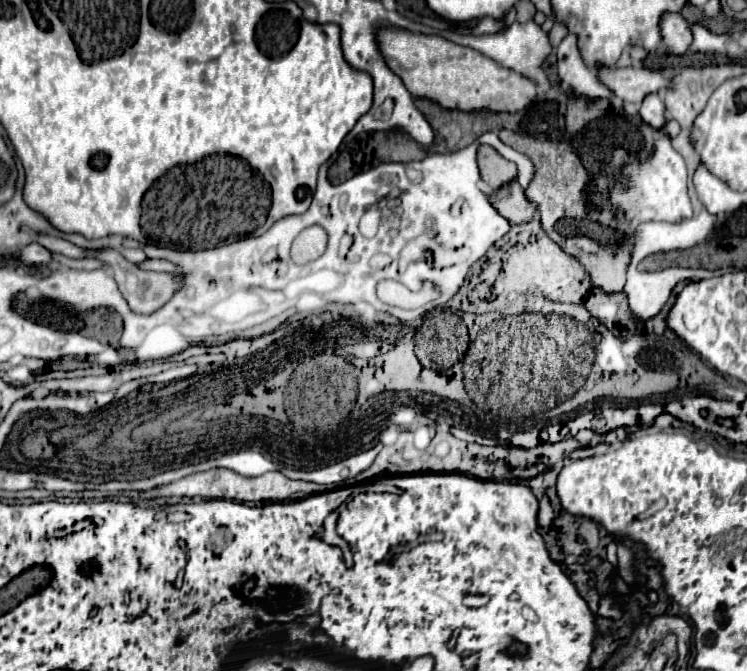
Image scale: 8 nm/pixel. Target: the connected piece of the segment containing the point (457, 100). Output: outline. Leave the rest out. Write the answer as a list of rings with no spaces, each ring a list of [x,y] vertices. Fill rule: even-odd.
[[[385,28],[379,32],[379,44],[387,66],[403,80],[413,98],[427,98],[445,110],[489,110],[513,114],[527,108],[537,96],[537,86],[523,74],[511,72],[477,50],[453,44],[441,36],[423,36],[407,30]]]

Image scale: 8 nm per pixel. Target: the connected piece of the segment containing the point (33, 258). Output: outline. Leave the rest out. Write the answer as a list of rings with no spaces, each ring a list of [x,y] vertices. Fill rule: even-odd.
[[[33,242],[29,246],[25,246],[19,254],[15,254],[17,258],[21,258],[25,264],[45,264],[51,260],[51,252],[47,248],[43,248],[41,244]]]

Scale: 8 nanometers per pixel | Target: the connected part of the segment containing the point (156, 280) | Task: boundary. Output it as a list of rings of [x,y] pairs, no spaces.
[[[119,256],[115,270],[119,286],[133,288],[121,290],[121,294],[135,314],[153,314],[155,310],[165,306],[183,286],[183,276],[165,272],[145,272],[135,264],[127,262],[123,256]]]

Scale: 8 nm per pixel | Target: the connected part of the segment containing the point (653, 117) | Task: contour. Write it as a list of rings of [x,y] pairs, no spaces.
[[[651,94],[643,100],[641,106],[641,118],[645,118],[645,122],[649,126],[653,126],[655,130],[665,130],[667,118],[665,118],[665,104],[657,94]]]

